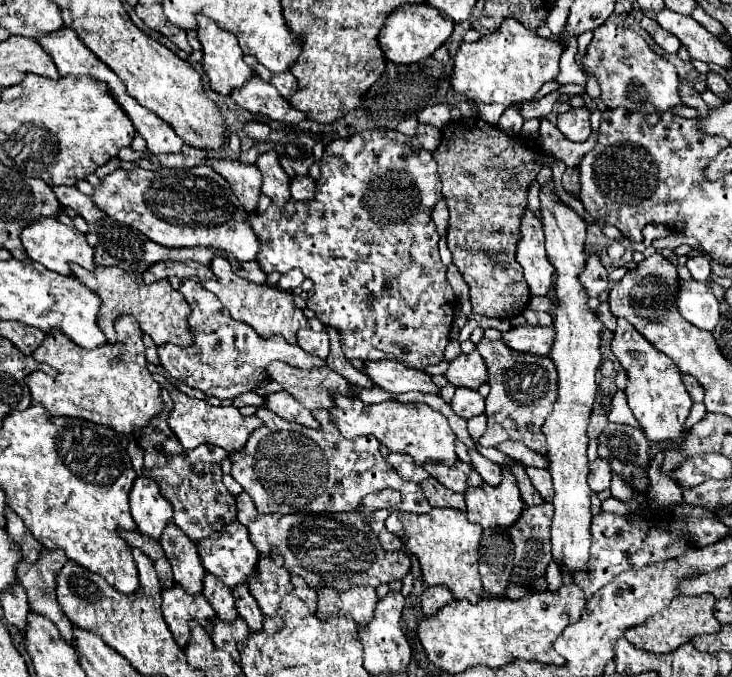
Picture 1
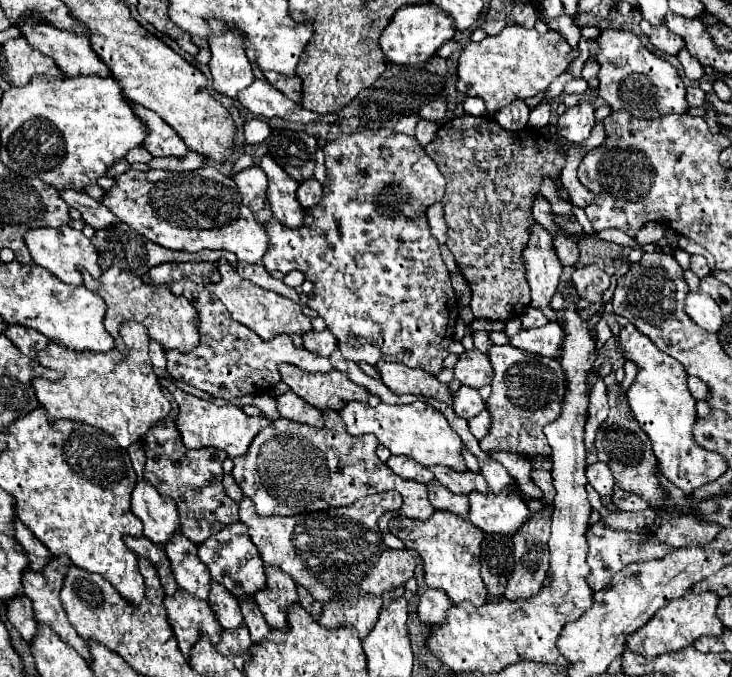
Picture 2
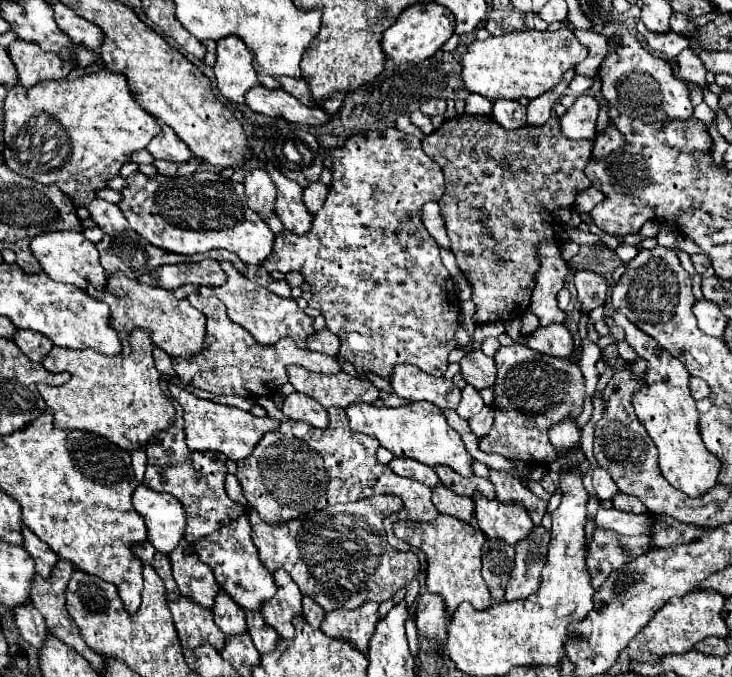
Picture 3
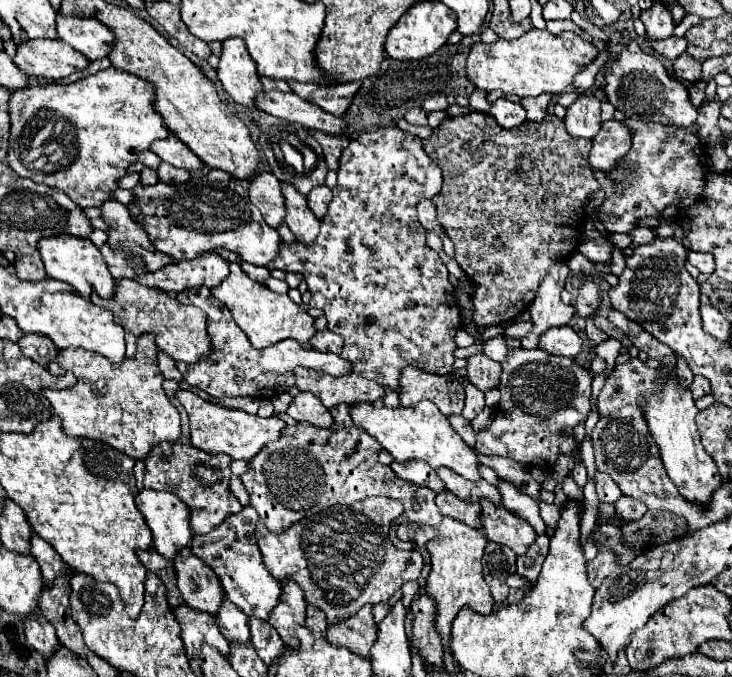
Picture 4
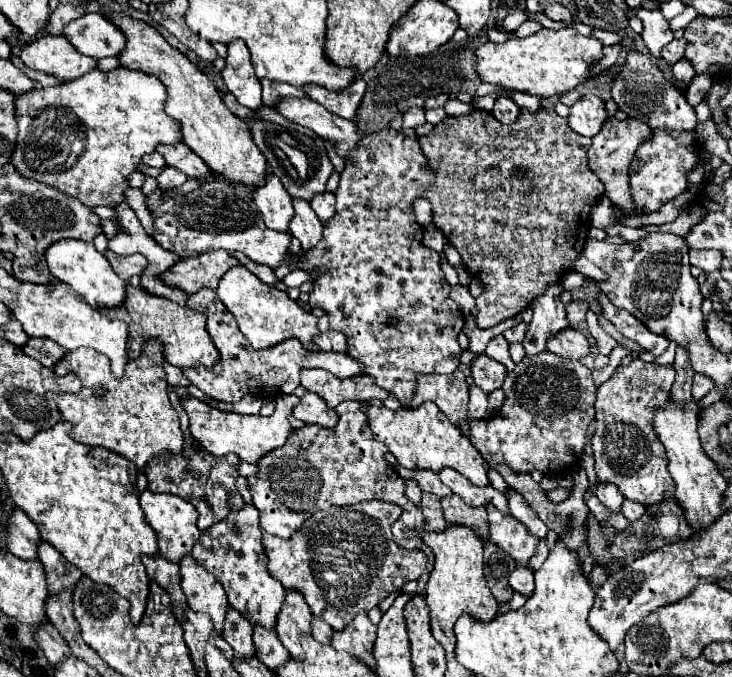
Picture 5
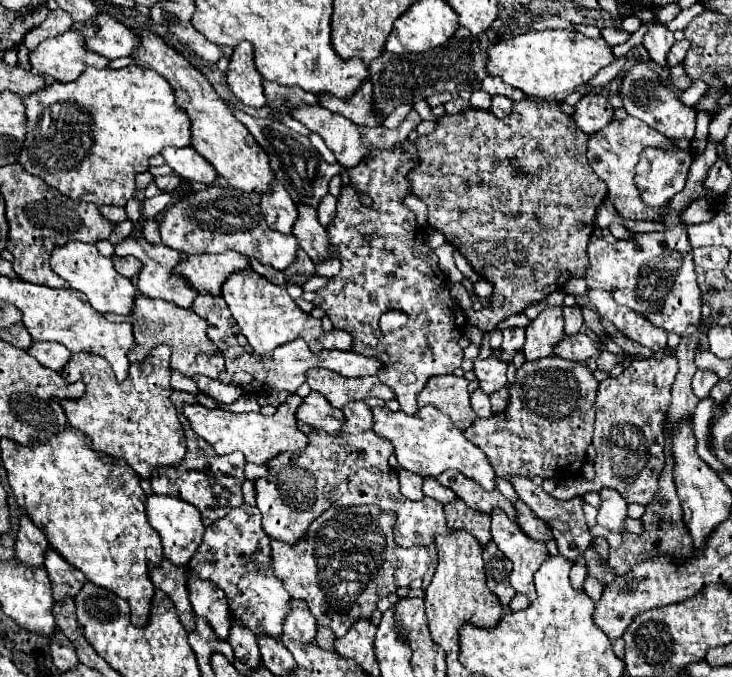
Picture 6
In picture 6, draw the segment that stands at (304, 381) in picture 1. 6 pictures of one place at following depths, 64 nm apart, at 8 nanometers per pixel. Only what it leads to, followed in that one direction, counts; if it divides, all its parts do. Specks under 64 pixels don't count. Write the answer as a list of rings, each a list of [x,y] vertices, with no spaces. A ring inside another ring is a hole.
[[[318,368],[308,372],[308,380],[312,390],[324,394],[324,398],[334,406],[342,408],[346,402],[354,400],[366,400],[370,396],[380,400],[394,400],[394,392],[378,382],[378,376],[366,376],[366,378],[342,378],[340,374],[334,374],[330,370]]]

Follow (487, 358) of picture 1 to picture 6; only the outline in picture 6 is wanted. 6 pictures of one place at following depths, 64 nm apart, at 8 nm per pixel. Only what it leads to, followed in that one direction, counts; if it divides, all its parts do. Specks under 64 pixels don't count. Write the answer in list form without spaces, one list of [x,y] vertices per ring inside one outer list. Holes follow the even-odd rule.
[[[548,356],[534,362],[524,362],[516,372],[516,382],[510,386],[510,404],[506,412],[496,414],[488,419],[477,419],[464,436],[474,442],[490,458],[496,476],[510,480],[510,476],[522,478],[558,478],[562,472],[578,474],[586,464],[586,448],[592,444],[592,424],[596,412],[596,392],[598,380],[592,376],[590,368],[582,362],[570,362],[560,356]]]

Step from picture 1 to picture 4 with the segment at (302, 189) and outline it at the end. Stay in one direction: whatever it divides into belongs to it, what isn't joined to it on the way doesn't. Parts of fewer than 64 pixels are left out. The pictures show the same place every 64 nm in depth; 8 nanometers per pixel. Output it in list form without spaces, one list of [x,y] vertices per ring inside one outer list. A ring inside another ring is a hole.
[[[318,186],[308,194],[308,206],[320,220],[326,216],[326,206],[330,198],[332,198],[332,190],[328,186]]]

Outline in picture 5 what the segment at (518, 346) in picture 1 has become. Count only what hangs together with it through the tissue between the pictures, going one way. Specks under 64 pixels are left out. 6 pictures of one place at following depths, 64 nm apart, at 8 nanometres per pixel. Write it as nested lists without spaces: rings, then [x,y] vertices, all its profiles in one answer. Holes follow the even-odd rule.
[[[566,328],[560,334],[552,336],[548,342],[548,350],[570,360],[580,360],[590,354],[590,340],[574,328]]]

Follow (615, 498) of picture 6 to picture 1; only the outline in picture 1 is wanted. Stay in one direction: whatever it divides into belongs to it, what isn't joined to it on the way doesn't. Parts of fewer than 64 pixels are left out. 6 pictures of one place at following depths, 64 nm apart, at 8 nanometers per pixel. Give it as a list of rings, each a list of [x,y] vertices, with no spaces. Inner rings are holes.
[[[598,458],[596,462],[590,464],[588,484],[590,484],[590,488],[592,488],[596,494],[608,490],[608,488],[610,488],[610,480],[612,480],[612,470],[610,470],[608,462],[604,462],[604,460]]]

